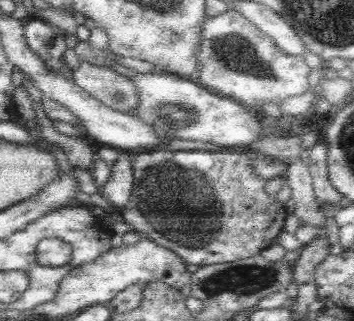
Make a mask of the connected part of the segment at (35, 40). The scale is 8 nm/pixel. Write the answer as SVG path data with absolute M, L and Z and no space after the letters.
M42 19L23 24L28 48L38 54L54 72L60 72L60 58L67 49L65 34Z

